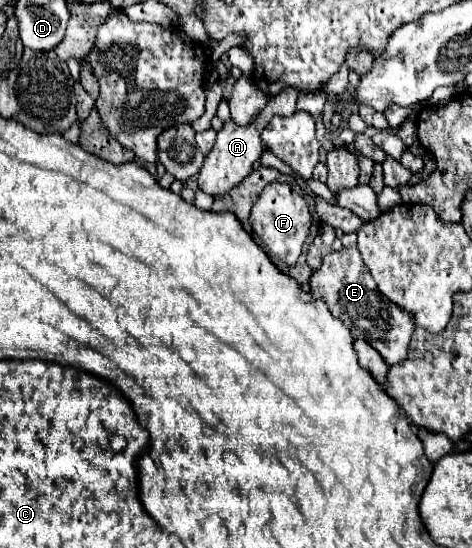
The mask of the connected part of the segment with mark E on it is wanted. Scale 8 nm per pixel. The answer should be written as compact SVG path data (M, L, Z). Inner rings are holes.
M343 247L341 251L327 253L323 257L321 269L313 271L309 285L311 295L325 301L329 311L343 321L351 335L355 339L367 339L367 343L377 349L389 365L397 365L407 357L415 323L407 311L399 309L377 291L377 285L367 271L357 247Z

